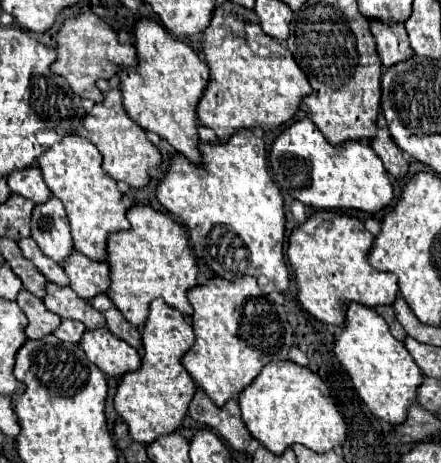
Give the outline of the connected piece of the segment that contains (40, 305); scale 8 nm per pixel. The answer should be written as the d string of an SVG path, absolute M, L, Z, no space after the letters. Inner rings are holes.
M26 288L20 290L16 302L18 302L20 310L22 310L22 312L26 314L26 318L28 318L26 334L28 334L28 338L32 338L32 340L40 340L40 338L52 334L52 332L60 326L60 322L62 322L60 316L52 314L50 310L46 310L44 302L42 302L40 298L36 298L34 294L30 294Z

